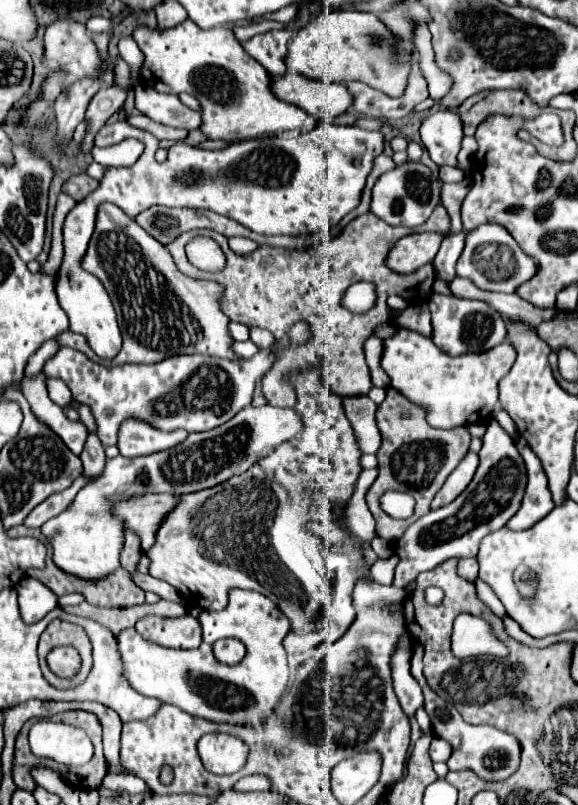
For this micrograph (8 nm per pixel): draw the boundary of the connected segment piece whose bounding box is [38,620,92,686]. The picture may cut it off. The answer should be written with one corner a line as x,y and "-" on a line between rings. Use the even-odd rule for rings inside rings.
54,620
40,638
40,646
38,646
40,666
44,666
44,674
46,674
48,672
48,668
46,668
48,652
56,646
62,646
62,644
74,646
80,652
82,662
80,662
80,676
76,682
76,686
78,686
80,682
84,682
84,678
88,676
88,672
92,668
92,644
80,626
70,624
70,622
62,622
62,620

